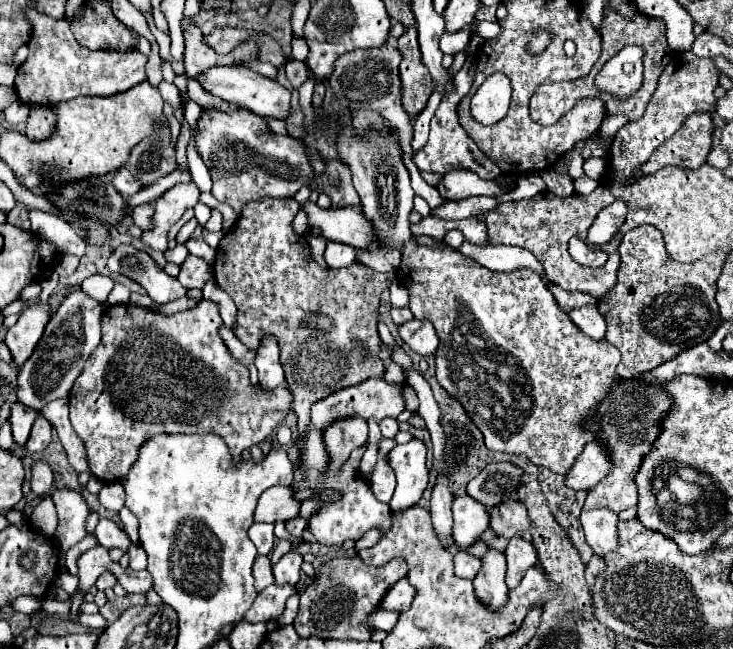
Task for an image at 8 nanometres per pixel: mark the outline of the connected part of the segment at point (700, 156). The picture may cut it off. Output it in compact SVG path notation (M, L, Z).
M707 113L699 115L689 115L677 135L669 137L653 155L649 157L649 163L643 163L637 171L637 177L651 175L665 165L675 165L681 169L697 169L705 163L705 157L709 155L711 149L711 131L713 131L713 121Z

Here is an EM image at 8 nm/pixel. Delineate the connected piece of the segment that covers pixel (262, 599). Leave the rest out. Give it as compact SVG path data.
M269 585L265 591L261 591L255 599L255 603L251 605L251 609L247 611L245 623L261 623L261 621L277 621L285 609L285 601L289 599L289 595L295 593L295 587L275 587Z

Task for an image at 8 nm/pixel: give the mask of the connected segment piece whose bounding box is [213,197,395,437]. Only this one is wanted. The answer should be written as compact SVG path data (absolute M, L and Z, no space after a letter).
M261 199L245 203L235 227L225 233L219 243L213 275L217 285L235 301L237 321L233 333L249 349L259 345L263 335L277 335L281 347L281 365L285 369L285 381L293 393L293 411L299 417L299 436L309 433L309 411L313 403L345 387L359 385L369 377L381 377L385 363L379 359L379 335L377 335L377 307L383 289L389 287L387 279L395 279L395 273L377 273L369 267L353 263L343 269L327 269L315 263L309 245L303 235L297 235L291 227L299 205L295 199Z

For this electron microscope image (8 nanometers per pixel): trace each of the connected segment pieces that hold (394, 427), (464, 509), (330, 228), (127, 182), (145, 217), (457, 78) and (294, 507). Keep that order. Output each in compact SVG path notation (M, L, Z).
M383 419L383 421L379 423L379 427L381 427L383 437L389 437L389 439L393 439L393 437L399 433L399 423L397 423L395 419Z
M453 495L451 513L453 513L453 539L459 547L469 547L489 527L487 509L475 499L469 499L469 495Z
M305 201L303 209L309 215L309 225L321 227L321 235L327 241L345 243L355 249L369 249L377 245L373 223L361 215L359 207L319 209L315 203Z
M121 167L113 173L113 185L119 193L125 193L125 195L133 195L135 191L143 189L143 183L137 183L137 179L133 179L133 175L129 175L129 171L125 167Z
M143 203L139 207L135 207L131 211L131 217L133 217L133 223L141 229L141 231L149 231L153 225L153 213L155 213L155 207L153 203Z
M465 61L465 65L461 67L461 71L457 75L453 75L453 91L449 95L445 95L431 119L431 131L429 131L429 141L427 145L415 155L415 163L421 171L429 171L429 173L441 173L445 175L449 169L465 169L465 171L471 171L475 175L479 175L481 179L493 179L499 175L499 167L489 161L481 151L479 147L475 145L475 141L463 131L463 127L457 123L457 103L459 99L471 89L471 81L473 81L473 71L475 69L475 63L473 61Z
M269 487L257 503L255 521L259 523L275 523L289 521L299 515L299 501L291 497L291 489L285 487Z

